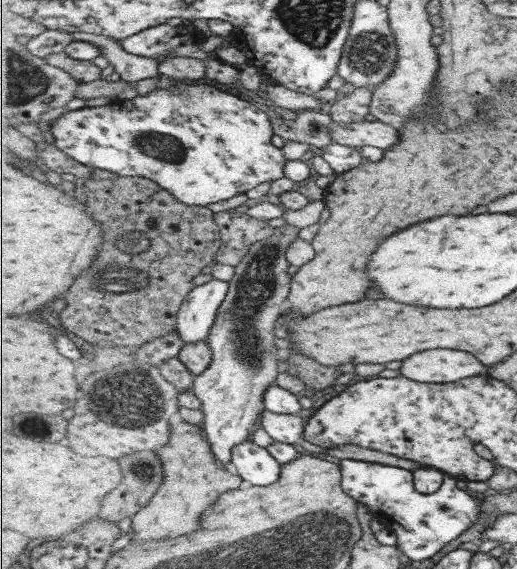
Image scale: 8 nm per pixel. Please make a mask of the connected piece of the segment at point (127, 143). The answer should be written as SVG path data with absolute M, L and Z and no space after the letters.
M182 82L179 83L177 87L169 89L169 91L167 91L167 89L155 88L143 96L137 95L135 98L110 102L104 106L85 106L84 108L72 110L53 121L50 126L50 131L54 136L53 144L59 150L62 150L65 154L81 164L97 169L105 169L105 171L111 171L115 174L124 175L125 177L152 179L155 183L158 183L162 189L171 192L176 199L179 199L179 201L186 205L208 206L211 205L211 203L237 197L239 193L247 195L249 191L255 190L257 187L268 185L271 181L286 176L285 169L289 159L287 159L283 148L275 147L273 142L275 133L273 133L271 122L269 123L271 115L269 111L255 104L249 98L241 99L226 91L221 91L221 89L210 84L199 83L198 85L193 82Z

